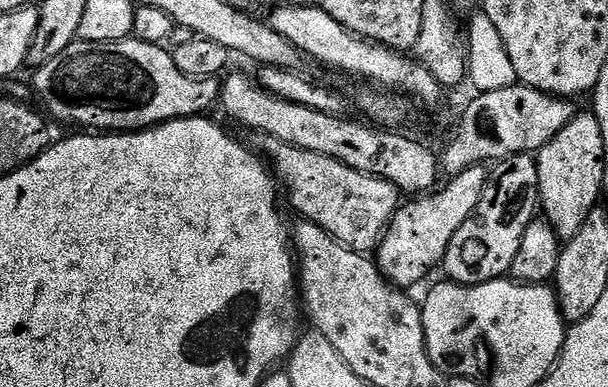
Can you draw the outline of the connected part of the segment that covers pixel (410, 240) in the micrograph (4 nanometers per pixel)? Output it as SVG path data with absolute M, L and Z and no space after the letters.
M484 165L468 166L459 172L459 176L448 179L444 183L446 186L442 185L432 196L414 197L398 209L375 251L377 267L389 283L398 288L410 288L416 282L423 281L436 262L437 265L444 263L445 253L455 232L459 232L471 212L475 212L475 204L479 204L488 178L489 170Z

